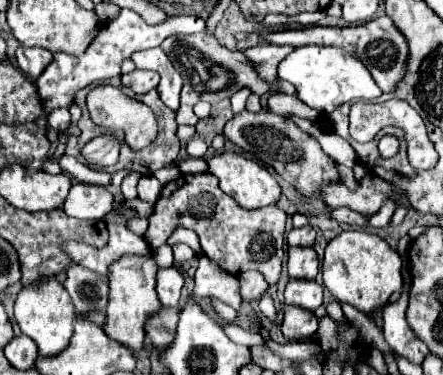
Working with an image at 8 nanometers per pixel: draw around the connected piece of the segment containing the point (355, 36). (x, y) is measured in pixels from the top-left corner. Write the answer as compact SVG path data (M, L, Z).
M380 16L374 18L362 26L348 26L348 28L330 28L330 26L310 26L302 30L284 30L284 32L274 32L266 36L268 42L272 44L290 44L294 48L308 46L308 44L318 44L318 46L342 46L356 54L364 66L370 70L372 78L384 92L394 92L398 88L398 82L404 80L406 76L406 58L408 58L408 42L402 32L394 26L390 16Z

